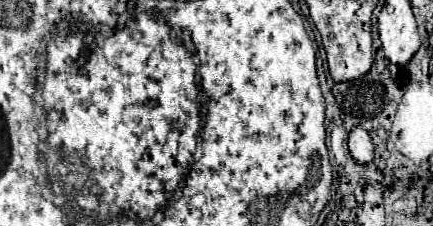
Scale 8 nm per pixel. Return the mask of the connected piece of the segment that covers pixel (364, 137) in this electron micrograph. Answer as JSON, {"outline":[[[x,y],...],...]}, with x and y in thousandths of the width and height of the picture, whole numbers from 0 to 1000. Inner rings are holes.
{"outline":[[[824,558],[806,584],[806,673],[824,726],[857,726],[861,708],[861,628],[843,566]]]}

